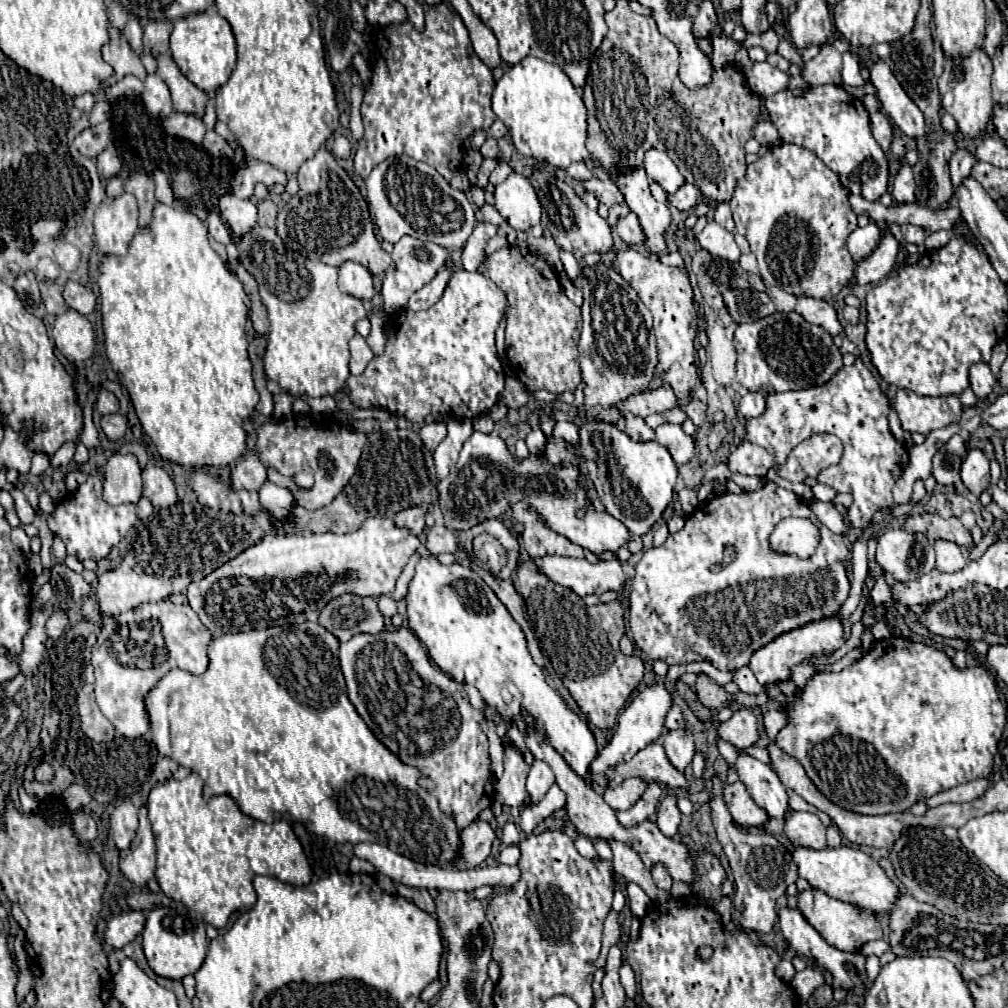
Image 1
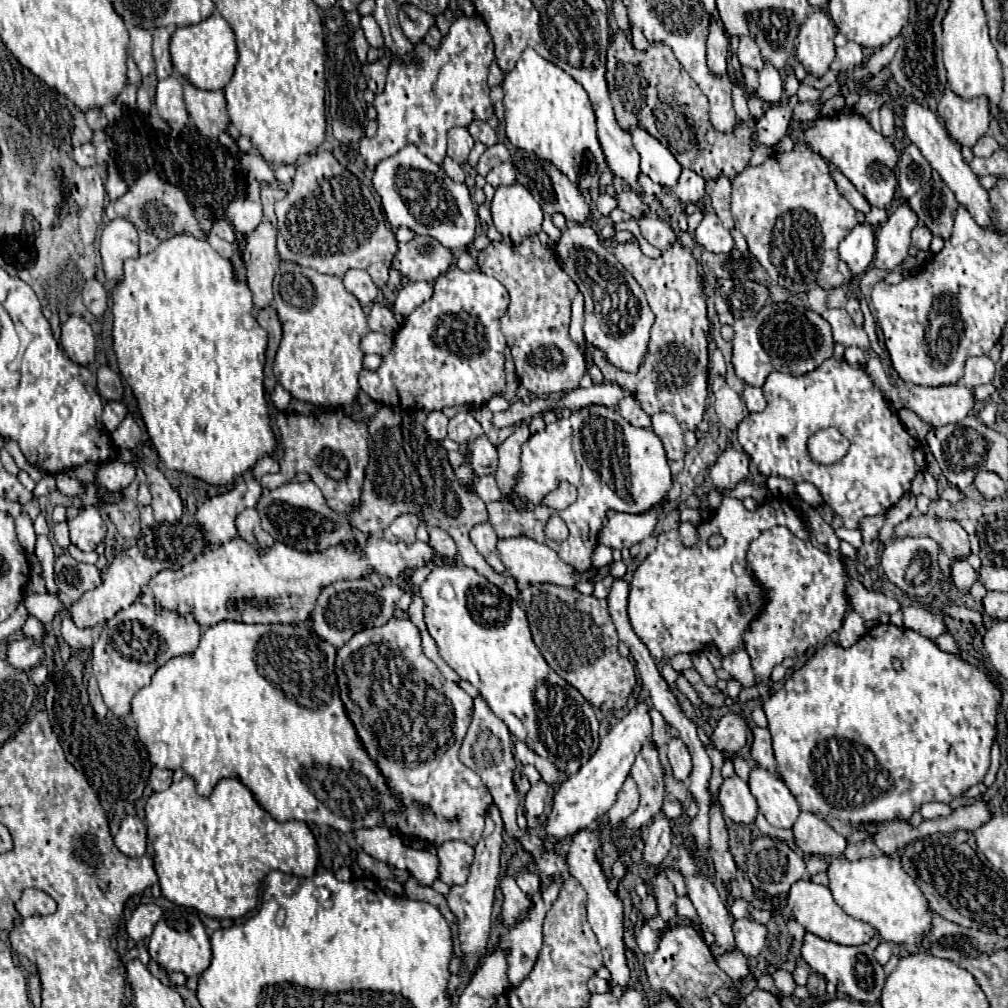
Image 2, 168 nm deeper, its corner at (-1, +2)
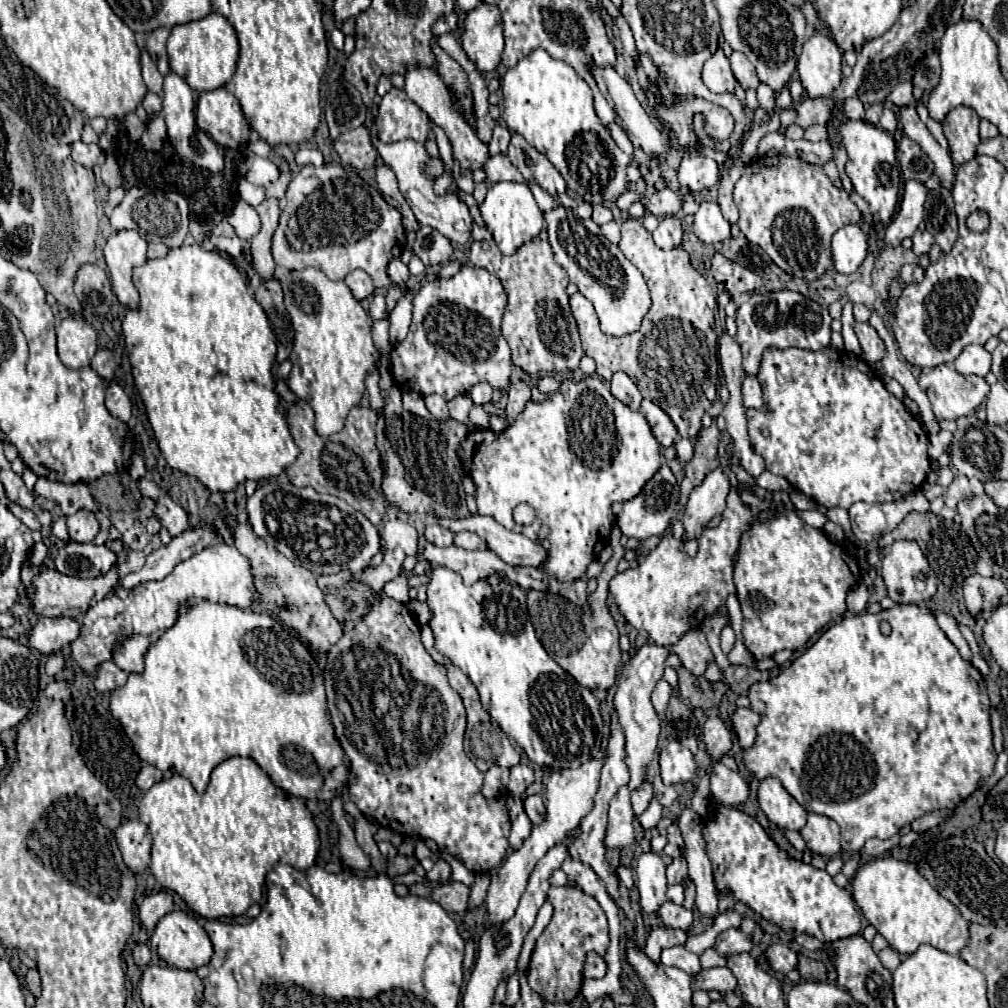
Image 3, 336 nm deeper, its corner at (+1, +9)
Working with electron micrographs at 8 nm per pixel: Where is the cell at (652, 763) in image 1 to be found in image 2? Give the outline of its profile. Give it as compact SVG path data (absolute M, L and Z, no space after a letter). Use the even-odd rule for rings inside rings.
M651 708L651 722L653 722L653 736L651 736L651 740L655 742L655 746L659 750L663 750L663 746L669 742L669 734L665 730L665 726L667 726L665 718L655 708Z

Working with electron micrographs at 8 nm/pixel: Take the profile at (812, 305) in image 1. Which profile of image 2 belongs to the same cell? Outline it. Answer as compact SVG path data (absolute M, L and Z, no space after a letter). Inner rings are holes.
M829 308L823 312L823 318L831 324L832 335L835 342L843 346L857 346L861 350L869 348L869 338L863 328L855 326L847 310L839 308Z

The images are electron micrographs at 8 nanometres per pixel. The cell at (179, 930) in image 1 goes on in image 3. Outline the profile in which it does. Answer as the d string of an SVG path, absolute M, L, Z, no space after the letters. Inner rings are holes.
M175 909L159 919L150 941L157 943L157 955L175 969L197 969L201 965L207 965L213 957L213 945L205 933L205 929L197 923L197 919L191 913L185 913L181 909Z

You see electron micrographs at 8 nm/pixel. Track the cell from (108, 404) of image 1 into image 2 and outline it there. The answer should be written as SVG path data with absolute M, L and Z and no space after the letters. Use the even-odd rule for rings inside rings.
M99 366L99 370L97 370L97 390L99 390L101 398L105 398L105 400L121 400L123 384L119 380L119 374L115 374L107 366Z

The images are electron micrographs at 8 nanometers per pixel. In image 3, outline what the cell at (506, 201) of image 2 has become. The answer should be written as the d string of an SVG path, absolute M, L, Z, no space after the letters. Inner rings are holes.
M493 183L491 189L487 191L485 201L479 205L479 209L481 209L487 229L491 231L491 235L497 241L503 255L515 253L515 249L519 245L523 245L523 241L537 237L545 225L543 213L537 207L529 185L525 185L525 183Z

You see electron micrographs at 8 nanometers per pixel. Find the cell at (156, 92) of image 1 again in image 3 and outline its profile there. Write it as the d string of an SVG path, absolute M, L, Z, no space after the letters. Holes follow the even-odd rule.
M169 73L163 81L163 97L161 97L161 117L167 123L167 135L171 145L175 147L175 151L183 157L187 157L189 161L193 161L199 167L209 169L211 173L219 173L223 169L223 155L219 155L217 145L213 143L211 137L207 137L203 131L197 129L195 125L195 103L193 103L193 91L187 85L187 81L183 77L179 77L177 73Z

